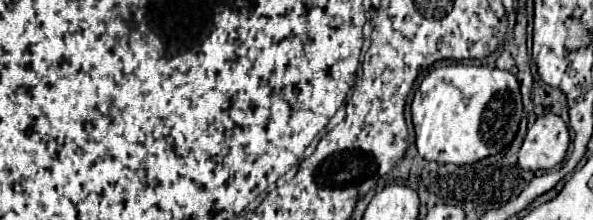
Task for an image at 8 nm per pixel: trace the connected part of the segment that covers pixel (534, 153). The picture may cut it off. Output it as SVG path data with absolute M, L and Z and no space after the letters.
M555 115L539 117L527 130L519 149L519 167L529 171L553 169L559 165L569 149L569 129L565 121Z

